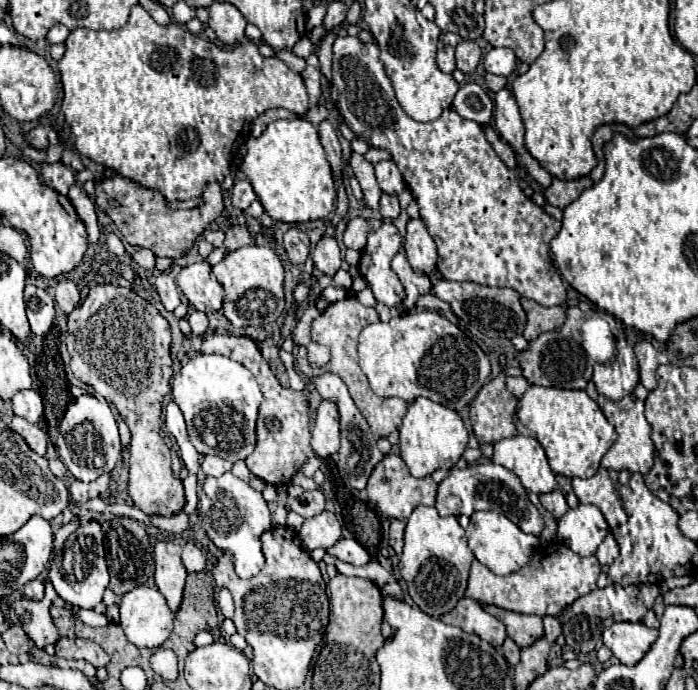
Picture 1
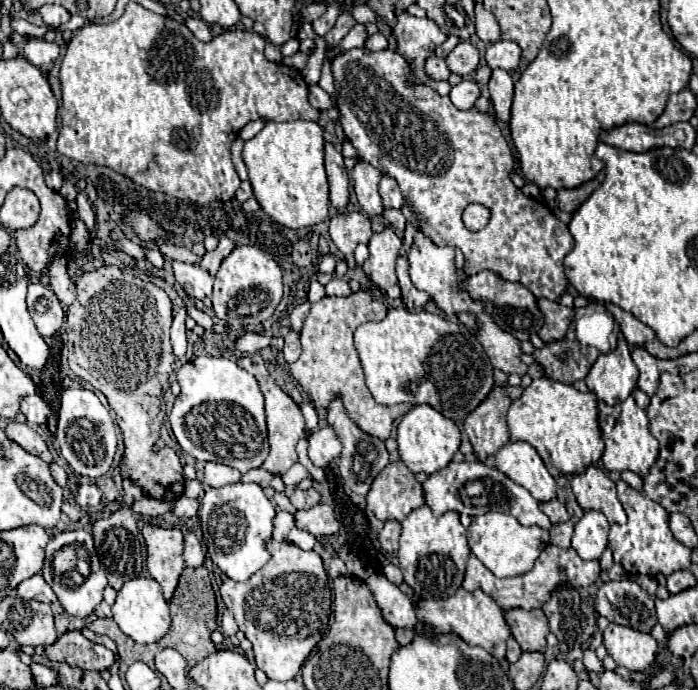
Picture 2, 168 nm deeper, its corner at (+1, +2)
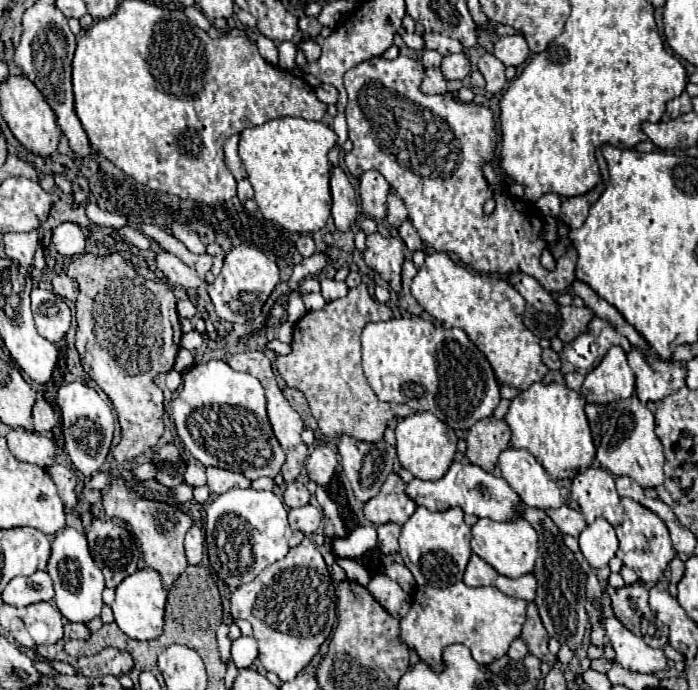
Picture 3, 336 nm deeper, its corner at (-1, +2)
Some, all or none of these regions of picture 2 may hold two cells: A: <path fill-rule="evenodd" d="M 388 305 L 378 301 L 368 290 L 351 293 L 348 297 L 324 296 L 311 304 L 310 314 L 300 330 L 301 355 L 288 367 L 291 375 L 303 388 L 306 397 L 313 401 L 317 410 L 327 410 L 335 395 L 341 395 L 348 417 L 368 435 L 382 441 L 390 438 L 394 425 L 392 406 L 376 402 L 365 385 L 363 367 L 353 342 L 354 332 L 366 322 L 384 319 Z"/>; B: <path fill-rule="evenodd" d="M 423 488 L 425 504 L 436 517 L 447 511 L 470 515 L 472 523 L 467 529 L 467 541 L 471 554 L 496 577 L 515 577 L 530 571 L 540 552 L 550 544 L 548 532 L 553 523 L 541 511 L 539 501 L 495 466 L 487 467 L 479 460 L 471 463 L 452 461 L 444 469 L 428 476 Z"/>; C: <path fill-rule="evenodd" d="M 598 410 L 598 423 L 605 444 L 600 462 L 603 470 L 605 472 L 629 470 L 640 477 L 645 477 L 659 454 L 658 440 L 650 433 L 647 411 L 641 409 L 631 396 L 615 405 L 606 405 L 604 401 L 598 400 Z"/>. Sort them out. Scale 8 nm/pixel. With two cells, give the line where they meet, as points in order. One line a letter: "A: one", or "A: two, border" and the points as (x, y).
A: one
B: two, border (472, 518), (484, 512), (495, 510), (511, 514), (521, 524), (537, 525), (548, 530)
C: one

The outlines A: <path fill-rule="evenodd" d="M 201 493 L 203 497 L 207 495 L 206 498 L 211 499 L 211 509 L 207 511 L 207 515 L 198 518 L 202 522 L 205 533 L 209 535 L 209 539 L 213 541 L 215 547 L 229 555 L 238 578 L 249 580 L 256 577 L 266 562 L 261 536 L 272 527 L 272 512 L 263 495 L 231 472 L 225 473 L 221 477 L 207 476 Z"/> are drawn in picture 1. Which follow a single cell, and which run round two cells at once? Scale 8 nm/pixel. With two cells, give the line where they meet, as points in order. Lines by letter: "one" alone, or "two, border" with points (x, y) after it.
A: one

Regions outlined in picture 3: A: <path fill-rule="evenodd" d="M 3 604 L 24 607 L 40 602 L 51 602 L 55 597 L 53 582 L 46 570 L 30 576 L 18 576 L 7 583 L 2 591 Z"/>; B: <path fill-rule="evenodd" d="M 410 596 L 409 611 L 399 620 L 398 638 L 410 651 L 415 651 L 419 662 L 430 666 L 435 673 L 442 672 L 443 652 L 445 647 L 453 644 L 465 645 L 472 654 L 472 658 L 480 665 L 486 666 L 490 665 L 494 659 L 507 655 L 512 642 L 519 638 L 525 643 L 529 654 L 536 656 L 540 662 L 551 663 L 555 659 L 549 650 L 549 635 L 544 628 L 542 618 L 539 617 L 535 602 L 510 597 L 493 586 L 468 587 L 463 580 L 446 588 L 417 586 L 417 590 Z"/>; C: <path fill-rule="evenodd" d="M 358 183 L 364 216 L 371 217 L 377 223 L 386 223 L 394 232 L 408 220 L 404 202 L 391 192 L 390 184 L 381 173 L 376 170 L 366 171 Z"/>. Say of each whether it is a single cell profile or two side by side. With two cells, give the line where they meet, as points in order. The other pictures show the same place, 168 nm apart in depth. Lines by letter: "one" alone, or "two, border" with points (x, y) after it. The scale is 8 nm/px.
A: one
B: two, border (529, 602), (526, 609), (526, 620), (520, 632), (521, 637)
C: two, border (391, 192), (386, 198), (384, 222)

